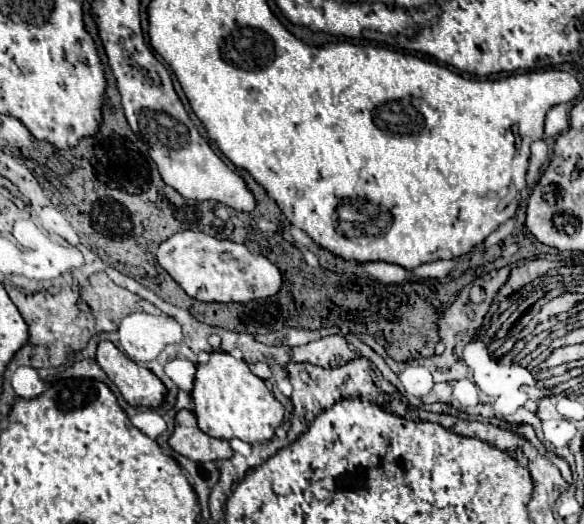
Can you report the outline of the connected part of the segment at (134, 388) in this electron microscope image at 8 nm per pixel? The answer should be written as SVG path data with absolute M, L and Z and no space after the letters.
M101 341L97 347L97 363L107 377L117 385L119 393L129 405L135 407L161 407L167 387L149 369L133 363L113 343Z

